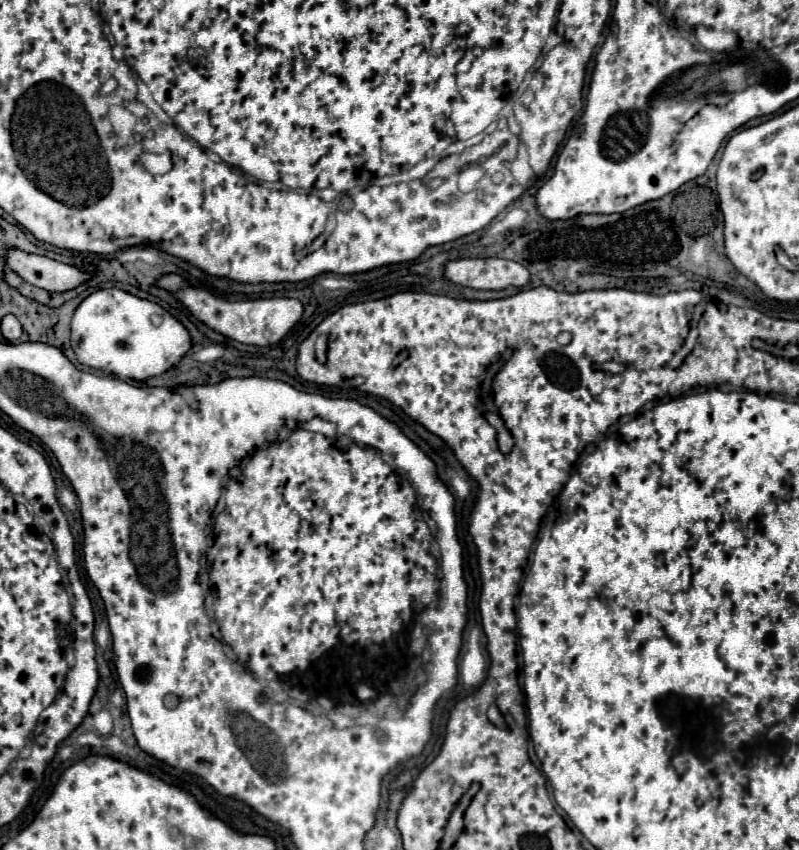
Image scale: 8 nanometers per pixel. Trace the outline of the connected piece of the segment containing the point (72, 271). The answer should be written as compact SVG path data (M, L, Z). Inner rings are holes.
M19 249L7 251L7 265L17 271L27 283L47 291L69 291L93 277L93 273L81 271L73 265L59 263L49 257L27 255Z

